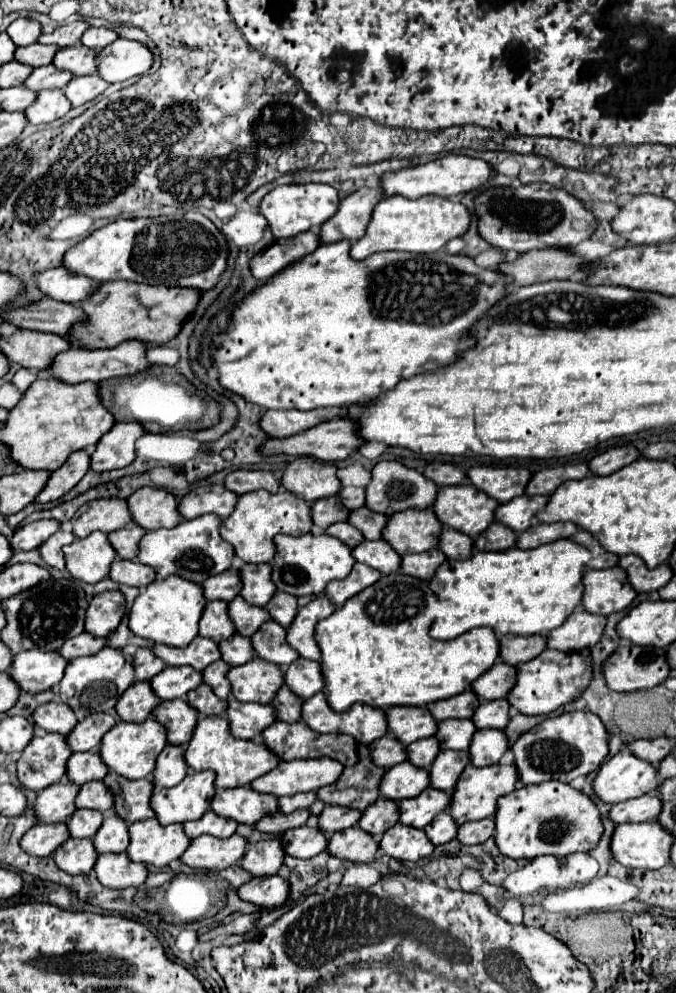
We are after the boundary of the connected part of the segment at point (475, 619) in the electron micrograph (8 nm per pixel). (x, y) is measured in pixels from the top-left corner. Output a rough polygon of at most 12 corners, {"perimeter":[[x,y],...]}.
{"perimeter":[[573,539],[445,561],[435,639],[547,635],[581,605]]}

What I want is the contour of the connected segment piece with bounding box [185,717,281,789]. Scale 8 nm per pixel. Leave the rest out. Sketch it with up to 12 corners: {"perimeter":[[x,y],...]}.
{"perimeter":[[205,717],[187,745],[193,771],[215,787],[245,787],[279,765],[263,743],[235,739],[225,717]]}

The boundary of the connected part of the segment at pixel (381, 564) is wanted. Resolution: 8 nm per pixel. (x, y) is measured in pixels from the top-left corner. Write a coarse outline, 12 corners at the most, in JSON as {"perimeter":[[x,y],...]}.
{"perimeter":[[385,541],[353,549],[359,563],[381,573],[399,571],[401,555]]}

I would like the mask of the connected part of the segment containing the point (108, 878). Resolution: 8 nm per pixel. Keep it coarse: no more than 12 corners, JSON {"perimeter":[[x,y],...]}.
{"perimeter":[[103,853],[97,879],[109,889],[139,887],[145,863],[125,853]]}

